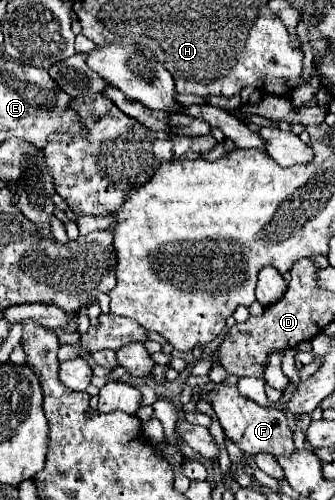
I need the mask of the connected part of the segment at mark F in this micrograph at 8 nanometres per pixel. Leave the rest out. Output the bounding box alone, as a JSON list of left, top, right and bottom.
[202,385,294,455]

